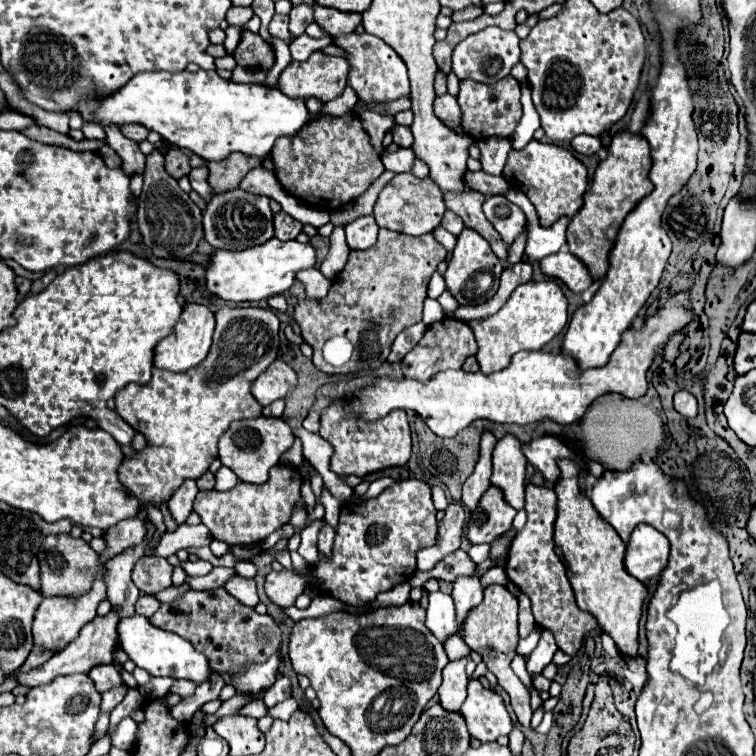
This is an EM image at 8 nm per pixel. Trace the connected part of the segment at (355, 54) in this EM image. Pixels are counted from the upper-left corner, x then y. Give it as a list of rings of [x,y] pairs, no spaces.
[[[349,34],[349,36],[337,36],[333,38],[333,44],[341,46],[349,54],[349,86],[359,94],[359,100],[375,100],[375,102],[393,102],[401,96],[409,96],[409,80],[407,80],[407,68],[403,60],[397,56],[397,52],[387,46],[381,38],[373,34]]]

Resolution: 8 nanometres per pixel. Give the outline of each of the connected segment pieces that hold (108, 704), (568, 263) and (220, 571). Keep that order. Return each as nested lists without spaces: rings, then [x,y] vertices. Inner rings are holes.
[[[127,686],[117,688],[117,690],[113,690],[113,692],[105,692],[105,694],[103,694],[103,700],[101,700],[101,712],[111,712],[111,710],[123,700],[125,690],[127,690]]]
[[[561,250],[541,260],[541,270],[551,278],[561,278],[573,292],[583,292],[593,284],[589,268],[569,250]]]
[[[213,568],[209,574],[199,576],[199,578],[187,578],[189,586],[193,590],[213,590],[213,588],[221,588],[227,580],[231,580],[235,576],[233,568]]]

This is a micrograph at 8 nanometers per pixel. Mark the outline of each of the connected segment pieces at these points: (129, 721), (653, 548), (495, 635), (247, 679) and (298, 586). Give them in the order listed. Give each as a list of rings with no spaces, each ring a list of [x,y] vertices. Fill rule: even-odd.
[[[131,716],[123,718],[123,722],[115,730],[115,746],[121,746],[123,750],[129,750],[131,744],[133,744],[135,732],[137,732],[137,722]]]
[[[639,524],[625,552],[625,568],[631,576],[641,582],[647,582],[653,576],[659,576],[667,566],[669,540],[657,528],[649,524]]]
[[[491,584],[491,586],[485,588],[483,602],[477,608],[473,608],[473,612],[465,620],[463,642],[471,650],[475,650],[483,656],[483,662],[487,664],[487,668],[497,676],[501,688],[511,696],[511,706],[513,706],[513,712],[515,712],[517,720],[521,722],[521,726],[529,726],[531,716],[533,716],[529,688],[523,686],[523,682],[515,676],[515,672],[509,666],[511,660],[517,654],[517,644],[519,644],[519,636],[517,636],[517,598],[505,586]]]
[[[273,654],[263,664],[251,664],[251,668],[243,676],[235,676],[235,678],[231,678],[231,682],[235,684],[237,692],[241,692],[241,694],[243,692],[259,694],[265,688],[269,688],[269,684],[275,682],[277,666],[279,666],[279,658],[277,658],[277,654]]]
[[[271,570],[267,574],[265,592],[281,608],[293,606],[297,596],[303,594],[303,590],[305,590],[305,580],[291,570],[281,570],[281,572]]]

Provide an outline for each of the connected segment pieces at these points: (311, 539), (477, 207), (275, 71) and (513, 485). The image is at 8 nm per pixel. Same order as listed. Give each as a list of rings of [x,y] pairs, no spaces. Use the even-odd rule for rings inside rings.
[[[323,518],[321,520],[315,520],[311,522],[303,532],[301,532],[301,546],[299,546],[299,554],[305,558],[305,562],[311,566],[315,564],[319,558],[319,552],[317,552],[317,536],[319,536],[319,530],[323,526]]]
[[[469,190],[469,192],[463,192],[463,196],[449,196],[449,200],[445,200],[445,204],[449,210],[453,210],[455,214],[459,214],[463,218],[465,226],[481,232],[481,236],[485,236],[485,240],[489,240],[489,246],[493,248],[495,256],[499,256],[505,262],[509,246],[501,240],[499,232],[485,218],[485,214],[481,210],[483,200],[485,200],[485,196],[481,196],[481,192]]]
[[[271,38],[271,40],[273,40],[273,48],[275,48],[277,60],[275,60],[275,64],[273,64],[273,68],[271,68],[265,84],[277,86],[277,78],[279,78],[279,74],[283,72],[283,68],[287,68],[287,64],[291,62],[291,54],[289,54],[287,42],[283,42],[283,40],[279,40],[279,38]]]
[[[505,434],[493,452],[493,476],[491,484],[499,486],[505,500],[515,508],[523,508],[525,498],[525,454],[521,442],[513,434]]]

